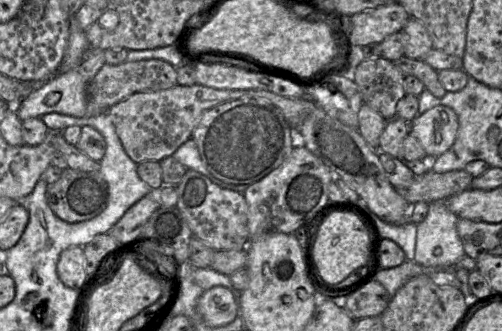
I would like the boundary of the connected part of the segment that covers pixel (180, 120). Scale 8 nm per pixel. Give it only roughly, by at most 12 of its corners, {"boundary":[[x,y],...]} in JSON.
{"boundary":[[196,83],[134,93],[108,114],[135,163],[160,162],[206,110],[267,99],[298,130],[317,107],[264,90]]}

